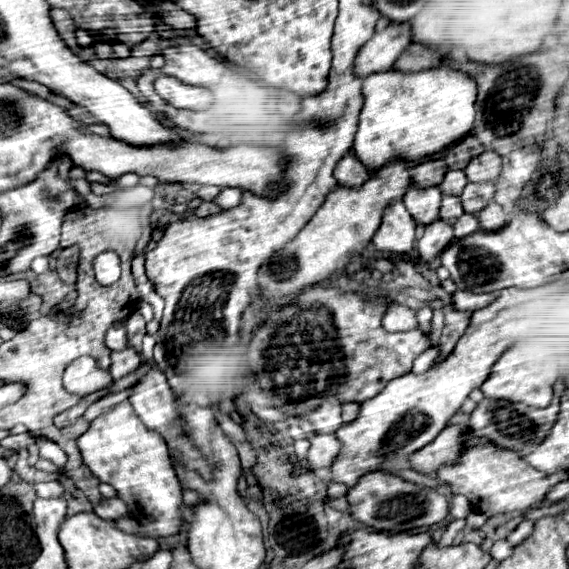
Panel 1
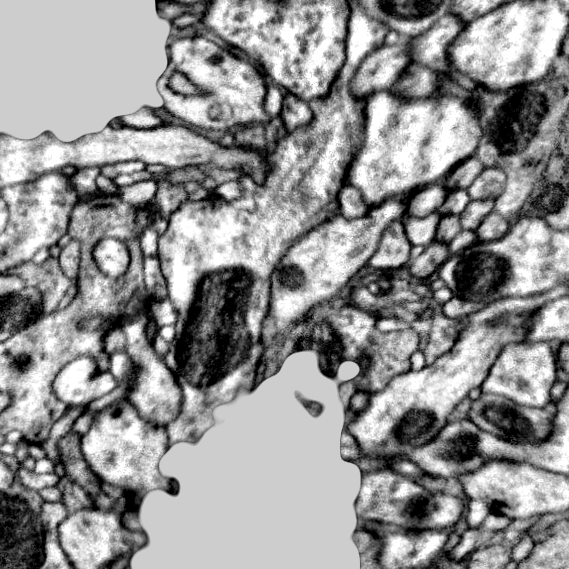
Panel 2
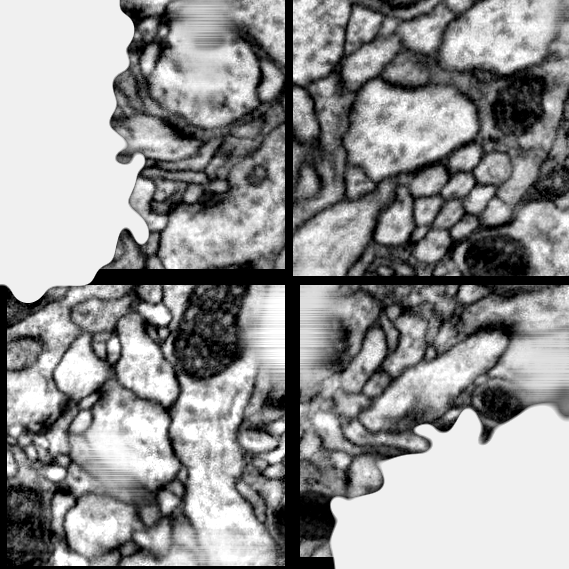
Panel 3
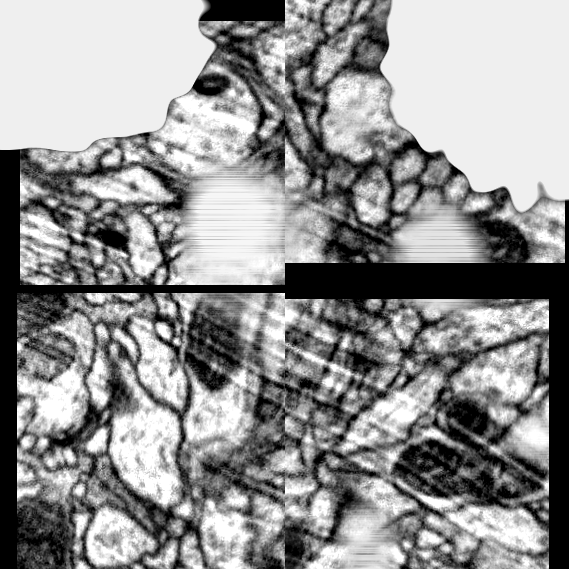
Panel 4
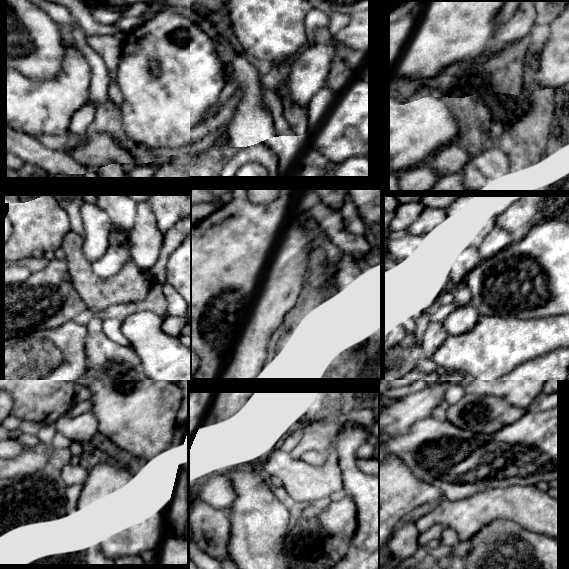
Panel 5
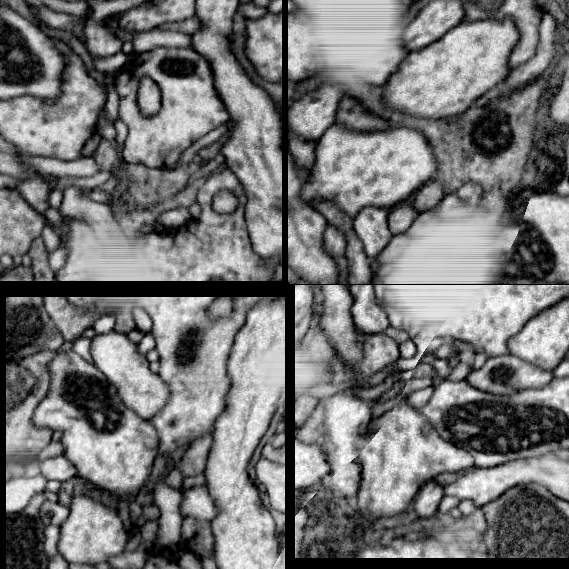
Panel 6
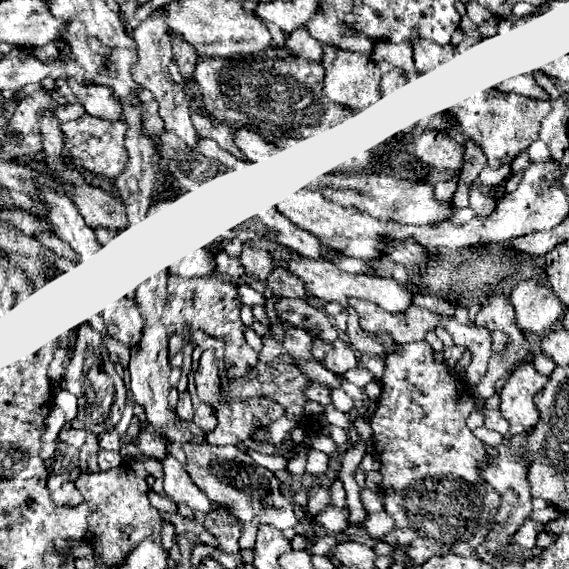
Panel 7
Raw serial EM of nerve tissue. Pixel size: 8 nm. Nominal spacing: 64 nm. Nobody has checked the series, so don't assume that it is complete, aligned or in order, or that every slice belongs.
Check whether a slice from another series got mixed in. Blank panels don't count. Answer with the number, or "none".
7

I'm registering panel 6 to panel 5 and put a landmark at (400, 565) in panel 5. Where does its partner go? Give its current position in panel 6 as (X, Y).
(422, 532)

